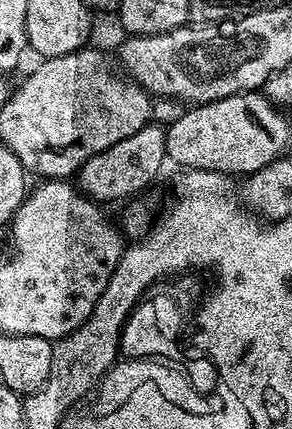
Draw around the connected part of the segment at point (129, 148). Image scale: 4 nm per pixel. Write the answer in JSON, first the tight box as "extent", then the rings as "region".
{"extent":[76,123,167,203],"region":[[[148,123],[136,135],[128,135],[128,139],[120,139],[120,143],[92,155],[78,170],[76,184],[87,197],[99,203],[118,201],[121,197],[130,199],[157,179],[162,164],[166,165],[167,161],[166,129],[157,123]]]}

